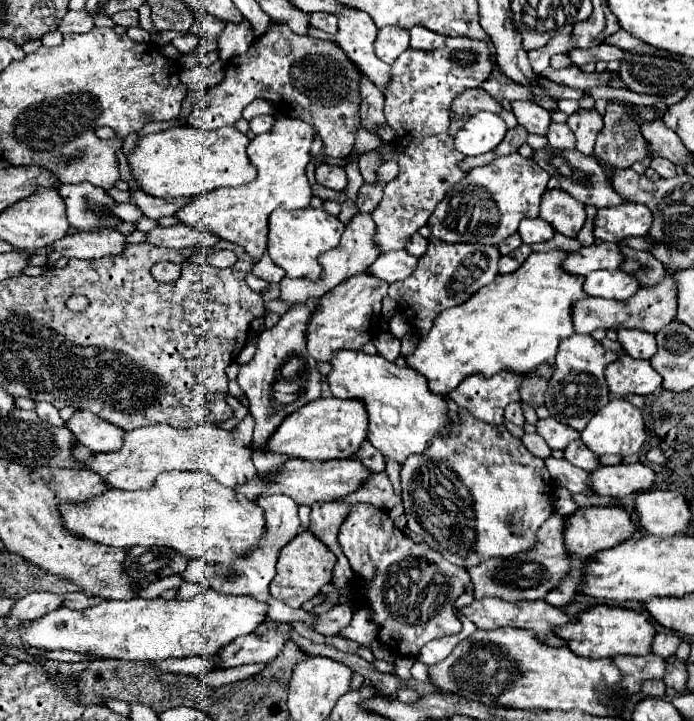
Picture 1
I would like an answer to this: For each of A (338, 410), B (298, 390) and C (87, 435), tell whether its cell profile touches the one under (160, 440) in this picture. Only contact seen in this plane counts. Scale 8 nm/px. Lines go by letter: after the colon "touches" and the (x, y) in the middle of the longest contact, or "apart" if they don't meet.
A: touches (249, 446)
B: touches (254, 424)
C: touches (115, 450)

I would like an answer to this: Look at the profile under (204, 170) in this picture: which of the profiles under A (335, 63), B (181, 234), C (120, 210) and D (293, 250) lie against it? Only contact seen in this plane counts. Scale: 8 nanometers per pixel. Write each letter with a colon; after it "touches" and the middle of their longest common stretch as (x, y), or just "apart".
A: touches (210, 129)
B: apart
C: apart
D: apart

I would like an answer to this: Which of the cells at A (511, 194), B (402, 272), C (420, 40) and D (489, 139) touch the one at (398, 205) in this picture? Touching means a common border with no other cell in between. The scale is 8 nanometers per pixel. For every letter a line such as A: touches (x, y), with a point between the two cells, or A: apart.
A: touches (445, 194)
B: touches (392, 250)
C: touches (429, 49)
D: touches (456, 149)

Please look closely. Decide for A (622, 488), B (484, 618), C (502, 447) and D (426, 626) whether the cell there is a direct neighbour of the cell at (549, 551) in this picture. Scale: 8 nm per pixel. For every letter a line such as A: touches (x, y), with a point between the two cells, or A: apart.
A: apart
B: touches (508, 601)
C: touches (516, 553)
D: touches (468, 574)

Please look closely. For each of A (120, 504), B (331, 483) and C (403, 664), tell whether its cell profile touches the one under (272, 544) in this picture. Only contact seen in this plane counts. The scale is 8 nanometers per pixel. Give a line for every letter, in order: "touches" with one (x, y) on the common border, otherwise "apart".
A: touches (243, 556)
B: touches (278, 493)
C: apart

